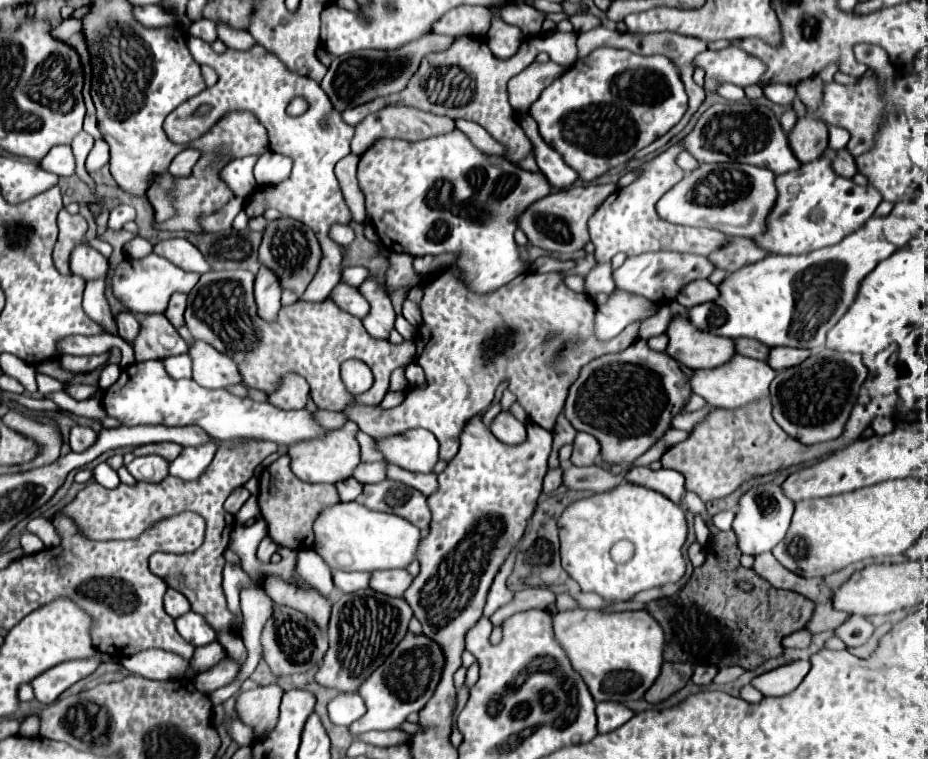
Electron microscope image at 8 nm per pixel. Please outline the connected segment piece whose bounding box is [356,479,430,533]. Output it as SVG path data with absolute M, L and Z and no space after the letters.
M378 481L374 485L364 485L356 497L358 503L384 513L394 513L416 525L422 533L430 527L430 509L426 505L426 497L416 489L400 483L400 481Z

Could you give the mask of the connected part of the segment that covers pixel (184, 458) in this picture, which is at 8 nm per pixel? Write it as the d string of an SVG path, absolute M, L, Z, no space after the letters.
M142 361L122 369L120 379L104 391L102 399L108 417L118 419L122 425L198 425L206 431L210 441L198 447L184 447L182 453L170 463L170 475L192 481L202 475L210 465L218 441L252 437L274 441L278 445L292 445L312 437L322 437L322 429L306 409L284 411L268 403L258 403L252 399L240 399L224 389L202 389L194 379L170 379L160 361Z

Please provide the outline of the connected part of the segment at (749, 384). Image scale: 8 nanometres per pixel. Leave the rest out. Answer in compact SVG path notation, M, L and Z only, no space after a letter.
M736 353L730 361L726 361L726 365L720 365L718 369L694 369L690 385L692 391L704 397L708 405L722 409L738 409L742 405L748 405L750 401L768 395L768 387L774 377L776 373L766 361L754 361L750 357L742 357Z

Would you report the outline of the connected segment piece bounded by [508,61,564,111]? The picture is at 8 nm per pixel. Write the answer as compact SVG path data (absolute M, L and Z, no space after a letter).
M532 63L528 65L518 77L512 77L508 81L508 93L510 103L516 111L528 111L528 107L538 99L538 95L560 75L564 73L564 67L548 63Z

